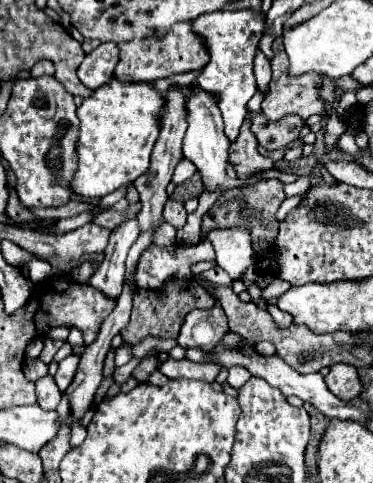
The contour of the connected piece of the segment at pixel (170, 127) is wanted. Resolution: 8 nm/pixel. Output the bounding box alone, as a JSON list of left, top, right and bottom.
[134,84,186,232]

